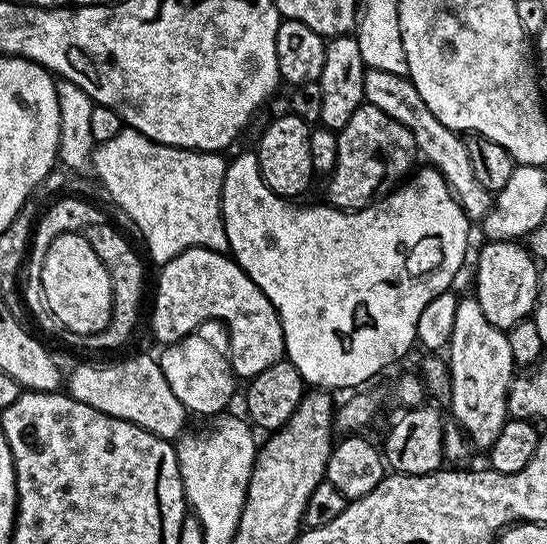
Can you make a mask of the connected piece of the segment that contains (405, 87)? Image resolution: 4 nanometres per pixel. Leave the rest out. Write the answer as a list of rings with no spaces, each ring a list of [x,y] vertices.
[[[366,69],[363,79],[364,100],[368,104],[379,107],[391,119],[403,123],[407,131],[417,144],[418,154],[426,157],[428,164],[437,169],[443,175],[443,179],[449,184],[449,189],[457,202],[463,207],[463,211],[471,219],[483,219],[490,211],[495,200],[494,194],[487,192],[483,183],[475,179],[475,171],[471,171],[471,159],[467,156],[467,147],[465,146],[462,134],[449,129],[435,115],[431,115],[431,107],[423,103],[419,91],[415,91],[413,82],[408,76],[400,77],[391,71],[379,71],[378,69]]]

